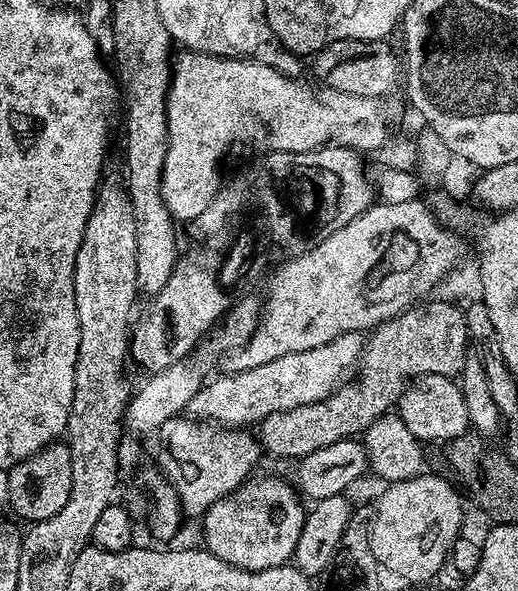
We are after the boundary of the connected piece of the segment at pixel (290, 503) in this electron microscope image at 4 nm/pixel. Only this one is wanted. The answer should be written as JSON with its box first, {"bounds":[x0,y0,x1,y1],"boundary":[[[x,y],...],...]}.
{"bounds":[201,477,307,571],"boundary":[[[251,477],[201,516],[205,550],[244,571],[287,566],[293,560],[296,541],[300,541],[306,520],[307,508],[301,502],[299,492],[282,479]]]}

